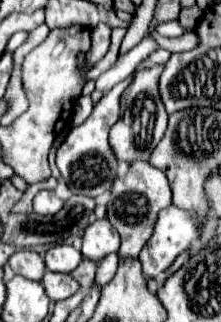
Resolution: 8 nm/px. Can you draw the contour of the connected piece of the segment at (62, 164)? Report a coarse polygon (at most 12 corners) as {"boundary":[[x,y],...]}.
{"boundary":[[133,76],[71,128],[57,168],[73,194],[111,190],[117,158],[109,128]]}

